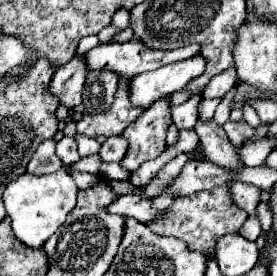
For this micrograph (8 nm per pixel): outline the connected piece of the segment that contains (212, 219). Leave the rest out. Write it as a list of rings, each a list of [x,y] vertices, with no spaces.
[[[225,186],[221,188],[211,188],[205,192],[197,192],[193,196],[179,196],[173,200],[173,204],[167,208],[165,214],[159,214],[153,222],[149,222],[147,226],[161,234],[161,236],[175,236],[187,242],[189,250],[201,252],[203,256],[211,258],[215,252],[215,244],[221,236],[231,234],[231,232],[239,232],[239,228],[245,224],[247,220],[247,212],[237,208],[231,200],[231,194]]]

